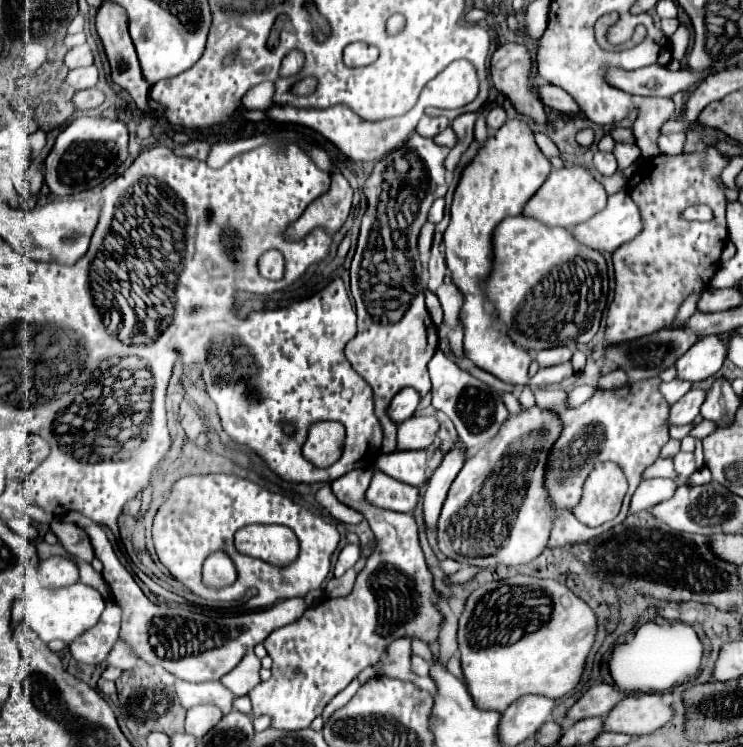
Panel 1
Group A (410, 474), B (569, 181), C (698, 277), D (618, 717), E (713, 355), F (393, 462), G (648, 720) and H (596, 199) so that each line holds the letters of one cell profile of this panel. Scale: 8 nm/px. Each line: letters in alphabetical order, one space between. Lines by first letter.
A F
B H
C
D G
E

